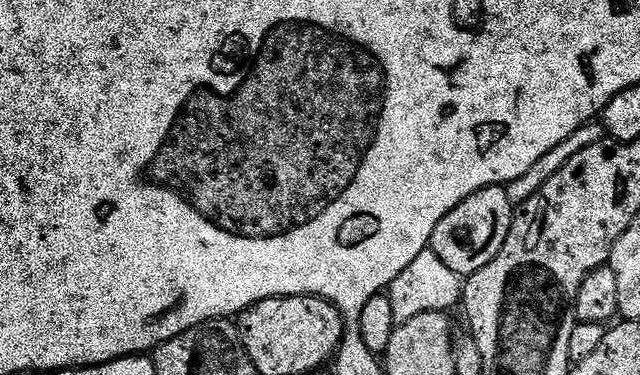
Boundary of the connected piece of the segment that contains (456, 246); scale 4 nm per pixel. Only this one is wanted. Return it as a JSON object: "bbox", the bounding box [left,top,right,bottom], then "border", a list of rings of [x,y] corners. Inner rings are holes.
{"bbox":[429,185,513,279],"border":[[[490,185],[457,203],[457,207],[437,223],[429,248],[441,263],[445,263],[445,267],[449,267],[449,271],[464,279],[469,278],[499,254],[511,230],[512,216],[513,206],[506,188]]]}

